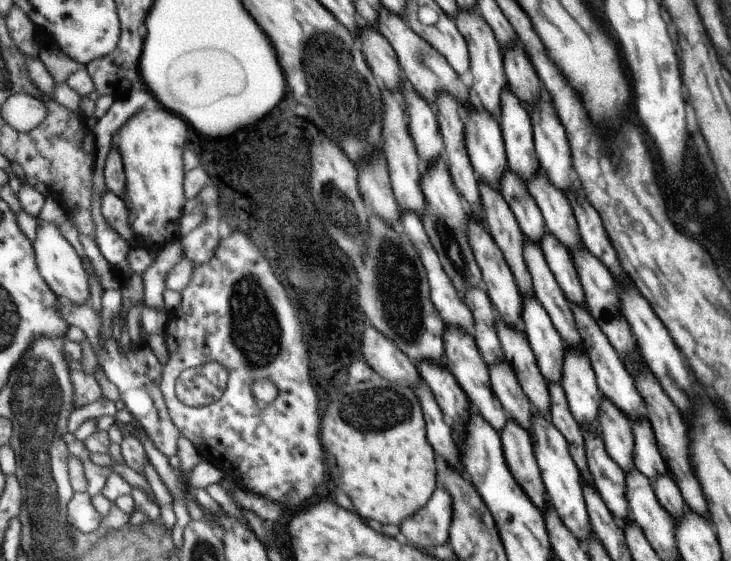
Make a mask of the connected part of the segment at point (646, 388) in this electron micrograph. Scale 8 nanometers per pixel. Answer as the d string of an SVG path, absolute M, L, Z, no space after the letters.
M633 350L633 358L631 360L623 360L626 368L631 368L631 376L635 376L635 384L639 384L639 392L641 394L642 400L645 404L645 414L646 418L649 418L652 431L654 436L657 438L658 448L661 450L661 455L663 460L667 464L667 472L675 480L678 488L681 490L683 488L682 496L686 501L686 508L694 510L697 514L703 516L707 512L707 506L705 506L705 500L703 500L703 494L701 494L701 488L693 476L693 470L687 462L687 432L685 432L685 424L677 412L677 408L671 404L671 400L665 396L665 392L661 390L659 382L653 378L653 374L647 370L641 354L637 350Z

